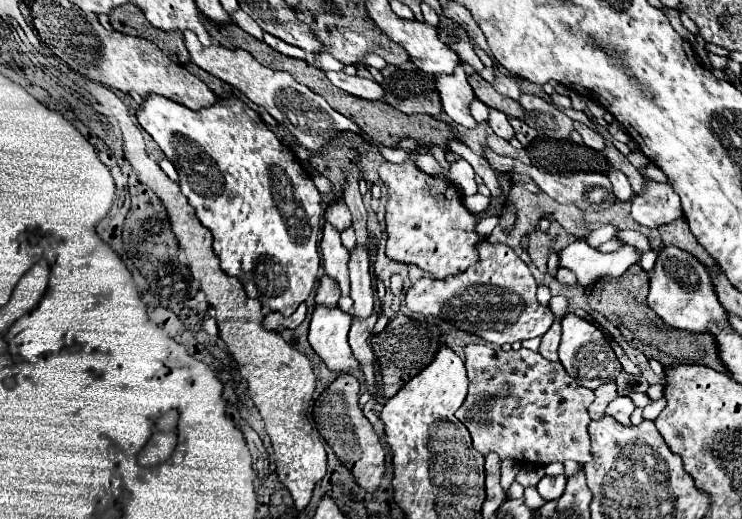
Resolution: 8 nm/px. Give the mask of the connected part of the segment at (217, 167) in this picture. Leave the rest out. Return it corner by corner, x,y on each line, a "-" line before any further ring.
149,95
145,101
143,101
143,107
137,111
137,121
139,125
153,137
153,141
161,147
161,151
173,161
181,181
181,191
183,195
189,199
189,203
195,207
197,211
197,217
201,219
201,223
213,233
213,251
215,255
219,257
221,261
221,269
231,275
231,277
237,277
247,293
247,297
251,299
259,299
267,309
271,311
279,311
283,313
285,317
289,317
311,293
311,289
317,285
317,279
319,279
319,247
317,247
317,239
319,239
319,221
321,221
321,215
323,215
323,201
321,201
321,193
317,191
317,187
313,185
313,181
309,179
309,175
303,171
303,167
299,165
295,153
283,145
275,133
259,119
259,115
249,109
245,103
241,103
237,97
229,97
229,99
219,99
213,107
207,107
207,109
201,109
201,111
191,111
187,109
185,105
179,105
179,103
173,103
171,99
167,97
161,97
161,95

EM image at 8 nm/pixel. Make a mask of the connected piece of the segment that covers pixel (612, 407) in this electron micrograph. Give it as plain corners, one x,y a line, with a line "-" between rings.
617,397
615,401
611,401
611,403
607,405
605,415
613,417
613,419
619,421
621,425
631,425
629,417
631,417
633,409
635,409
635,405
633,405
633,401
631,401
629,397

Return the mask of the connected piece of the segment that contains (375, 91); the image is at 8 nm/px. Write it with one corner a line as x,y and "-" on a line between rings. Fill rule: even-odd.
325,71
325,75
335,87
339,87
339,89
343,89
343,91
355,95
355,97
363,97
363,99
375,101
375,99
381,99
385,95
383,87
379,83
371,81
371,79
363,79
359,75
349,77
345,73
335,73
335,71

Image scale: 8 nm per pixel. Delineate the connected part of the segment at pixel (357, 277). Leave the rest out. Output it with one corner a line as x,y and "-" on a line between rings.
355,245
349,257
349,279
351,279
351,297
355,301
353,305
353,317
357,319
367,319
373,309
375,309
375,287
373,287
373,277
371,277
371,257
369,249
365,245

